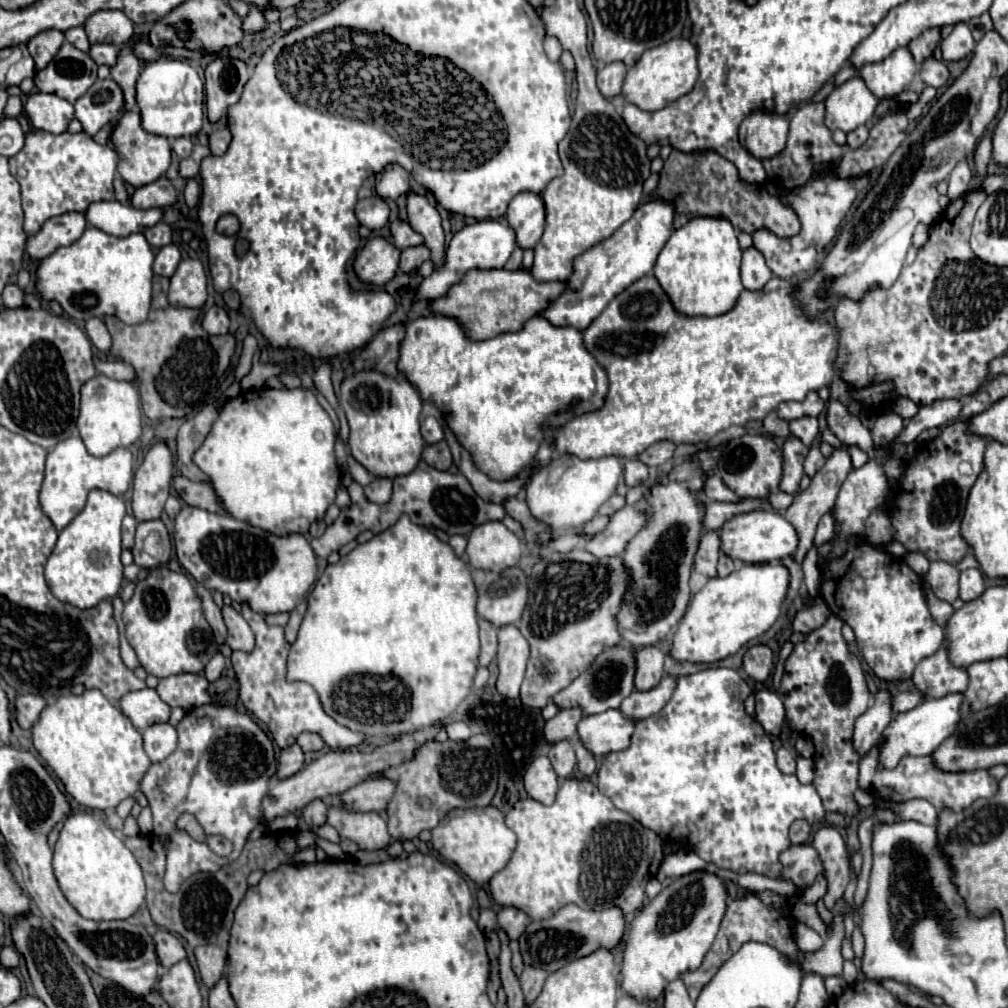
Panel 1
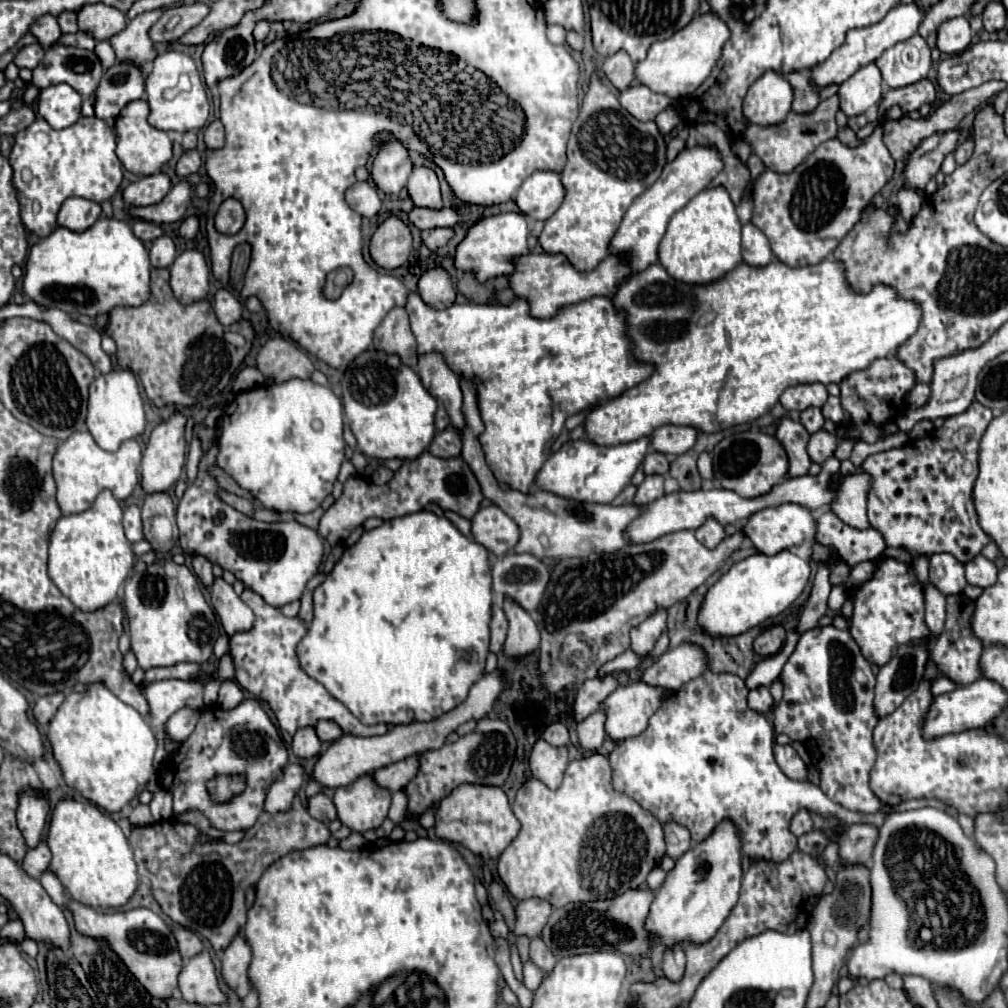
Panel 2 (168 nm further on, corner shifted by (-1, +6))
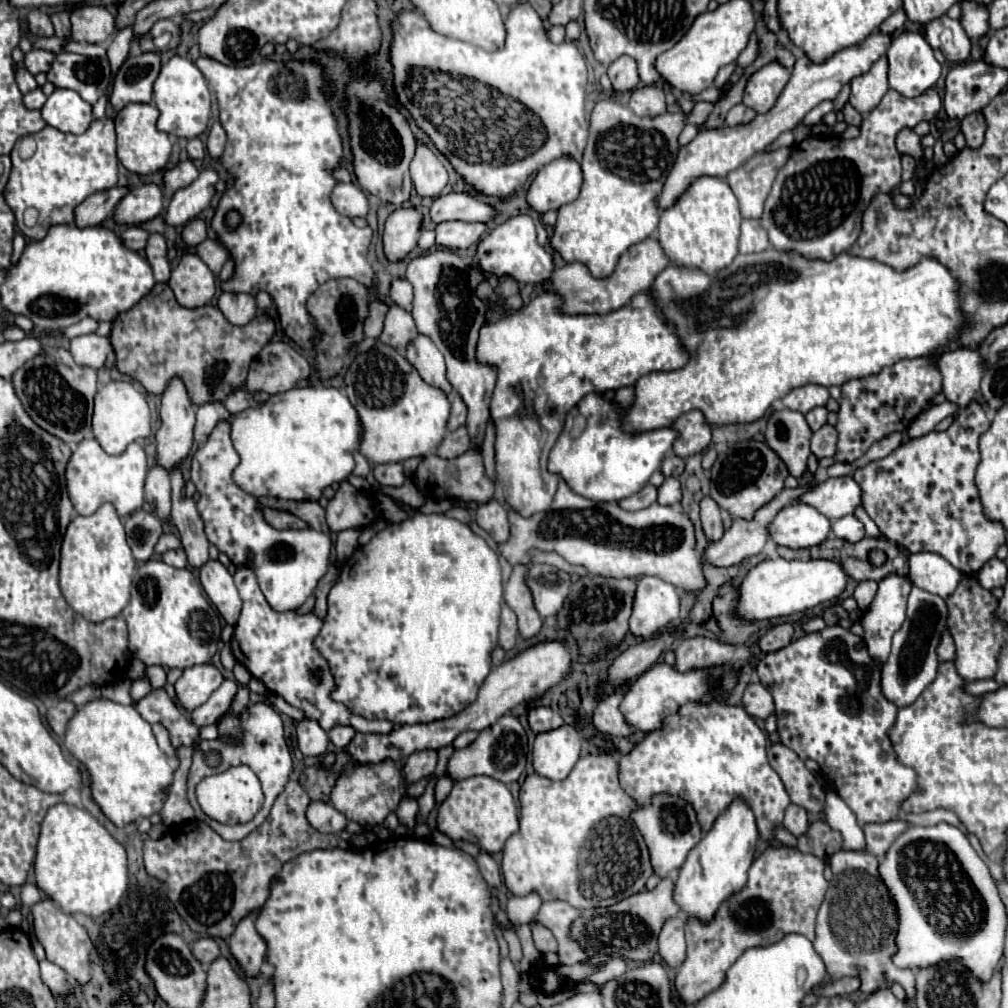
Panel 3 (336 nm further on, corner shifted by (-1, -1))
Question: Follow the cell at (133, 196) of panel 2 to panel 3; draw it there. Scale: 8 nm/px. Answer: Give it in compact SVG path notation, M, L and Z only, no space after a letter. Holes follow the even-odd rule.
M147 183L131 189L115 209L115 221L125 225L145 223L163 211L163 193L159 185Z

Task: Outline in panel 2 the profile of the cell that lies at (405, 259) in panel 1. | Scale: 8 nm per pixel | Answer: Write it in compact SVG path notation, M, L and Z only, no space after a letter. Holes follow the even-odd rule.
M433 228L433 230L423 230L423 242L427 244L429 250L437 250L445 246L453 238L453 228Z

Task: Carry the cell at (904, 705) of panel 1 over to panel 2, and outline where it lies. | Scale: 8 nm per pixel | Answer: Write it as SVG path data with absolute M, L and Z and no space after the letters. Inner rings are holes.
M939 676L939 678L933 682L933 686L931 686L931 690L933 690L935 696L945 694L945 692L951 692L951 690L955 690L955 688L959 688L959 684L953 682L953 680L949 680L947 676Z

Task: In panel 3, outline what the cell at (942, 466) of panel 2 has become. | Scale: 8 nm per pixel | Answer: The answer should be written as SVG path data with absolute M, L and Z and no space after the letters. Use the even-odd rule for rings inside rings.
M973 401L965 409L959 409L955 421L949 425L947 431L931 431L923 437L909 439L907 443L899 445L893 453L889 453L885 459L871 461L853 473L853 479L863 491L861 505L867 511L867 515L877 523L885 539L903 545L907 553L937 553L945 557L963 575L977 573L981 565L995 557L999 545L1005 543L1005 529L1001 523L985 519L979 501L979 491L973 481L975 469L979 465L977 443L985 429L989 429L985 409L981 407L981 403Z

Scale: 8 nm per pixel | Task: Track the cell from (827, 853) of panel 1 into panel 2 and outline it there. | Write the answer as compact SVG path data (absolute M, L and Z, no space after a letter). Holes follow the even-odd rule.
M853 824L839 840L839 858L845 864L869 864L873 846L877 842L877 826Z

